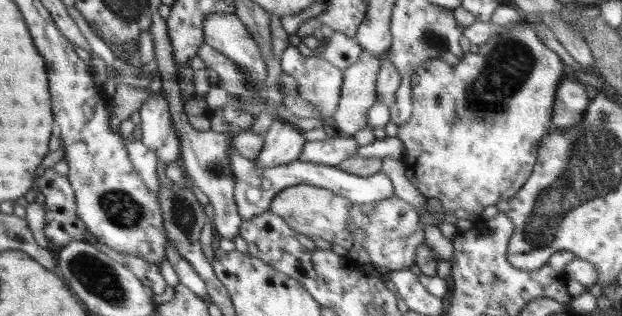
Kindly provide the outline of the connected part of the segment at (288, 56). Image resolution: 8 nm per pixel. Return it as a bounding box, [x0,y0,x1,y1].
[280,45,345,118]

